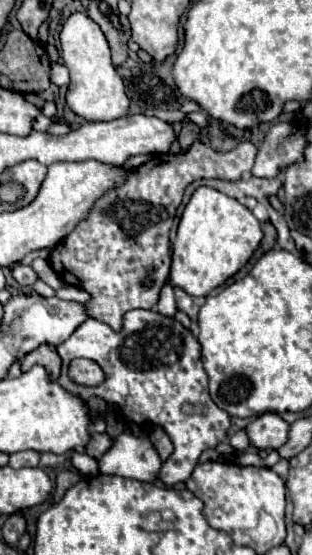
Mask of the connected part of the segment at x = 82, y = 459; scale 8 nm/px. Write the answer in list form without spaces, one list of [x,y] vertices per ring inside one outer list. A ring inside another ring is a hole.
[[[73,452],[71,456],[71,464],[85,476],[95,476],[99,474],[99,468],[97,468],[97,460],[87,456],[87,454],[79,454],[79,452]]]

